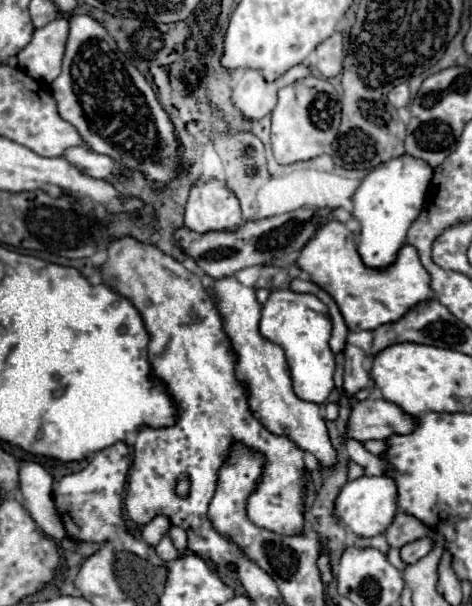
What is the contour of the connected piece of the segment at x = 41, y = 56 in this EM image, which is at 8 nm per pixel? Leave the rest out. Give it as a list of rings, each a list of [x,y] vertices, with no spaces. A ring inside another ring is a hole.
[[[58,16],[48,26],[34,30],[32,42],[20,50],[20,68],[38,82],[50,84],[62,66],[62,56],[68,38],[68,20]]]

